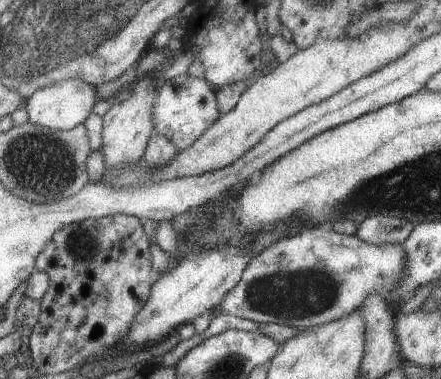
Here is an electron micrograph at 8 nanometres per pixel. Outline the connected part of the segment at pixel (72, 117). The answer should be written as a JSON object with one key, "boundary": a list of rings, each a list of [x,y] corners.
{"boundary":[[[77,78],[64,79],[34,91],[25,100],[25,110],[28,114],[28,121],[34,123],[34,125],[48,127],[48,129],[54,129],[54,131],[68,131],[68,129],[84,123],[97,101],[95,87]]]}

